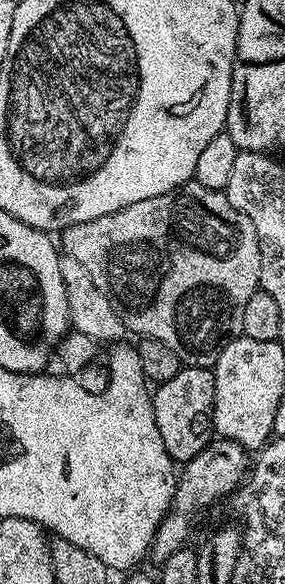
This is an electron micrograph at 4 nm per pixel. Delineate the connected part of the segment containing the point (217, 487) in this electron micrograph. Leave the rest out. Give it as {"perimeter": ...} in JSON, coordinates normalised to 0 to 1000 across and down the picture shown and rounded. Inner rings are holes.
{"perimeter":[[[751,750],[733,762],[684,784],[646,789],[639,805],[621,815],[621,836],[607,841],[607,861],[589,880],[565,889],[551,913],[537,918],[537,937],[530,940],[533,957],[575,962],[600,955],[632,938],[653,937],[663,909],[677,904],[677,889],[702,880],[716,870],[744,866],[758,856],[814,851],[818,844],[846,834],[867,810],[881,801],[881,781],[863,767],[839,764],[821,753],[779,753]]]}

